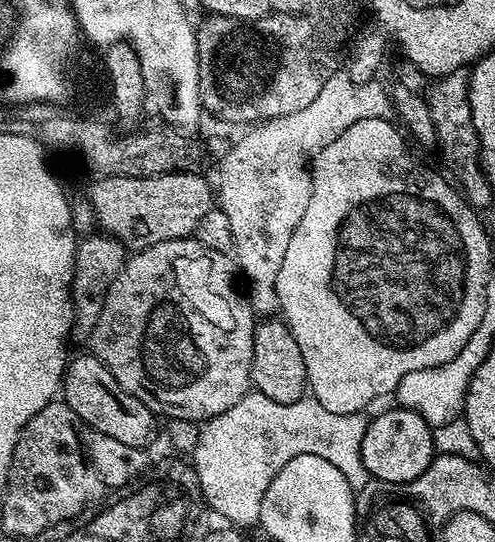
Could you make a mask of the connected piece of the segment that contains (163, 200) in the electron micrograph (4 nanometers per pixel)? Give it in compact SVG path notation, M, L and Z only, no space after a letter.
M188 169L157 177L104 175L96 178L91 187L91 211L99 222L98 230L111 235L132 252L143 251L161 241L194 236L197 221L213 205L213 187L193 172Z

